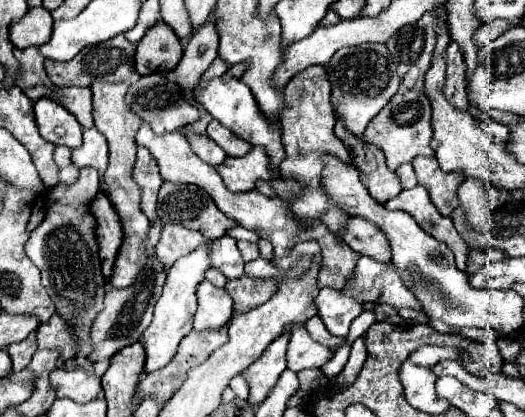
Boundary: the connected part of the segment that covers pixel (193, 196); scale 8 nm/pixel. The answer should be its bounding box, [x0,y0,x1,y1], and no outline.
[158,181,236,239]

